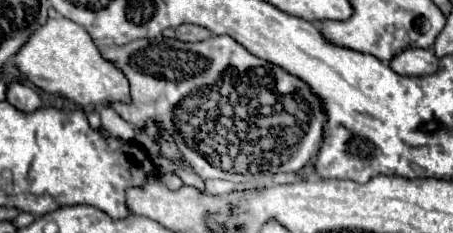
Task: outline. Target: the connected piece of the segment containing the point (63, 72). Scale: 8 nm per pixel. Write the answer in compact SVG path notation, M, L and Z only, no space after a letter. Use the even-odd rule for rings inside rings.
M58 17L48 19L42 29L38 29L30 41L16 53L18 69L46 93L60 93L72 99L80 107L90 105L112 105L112 103L130 103L130 85L122 69L104 59L92 37L82 29L82 25Z

